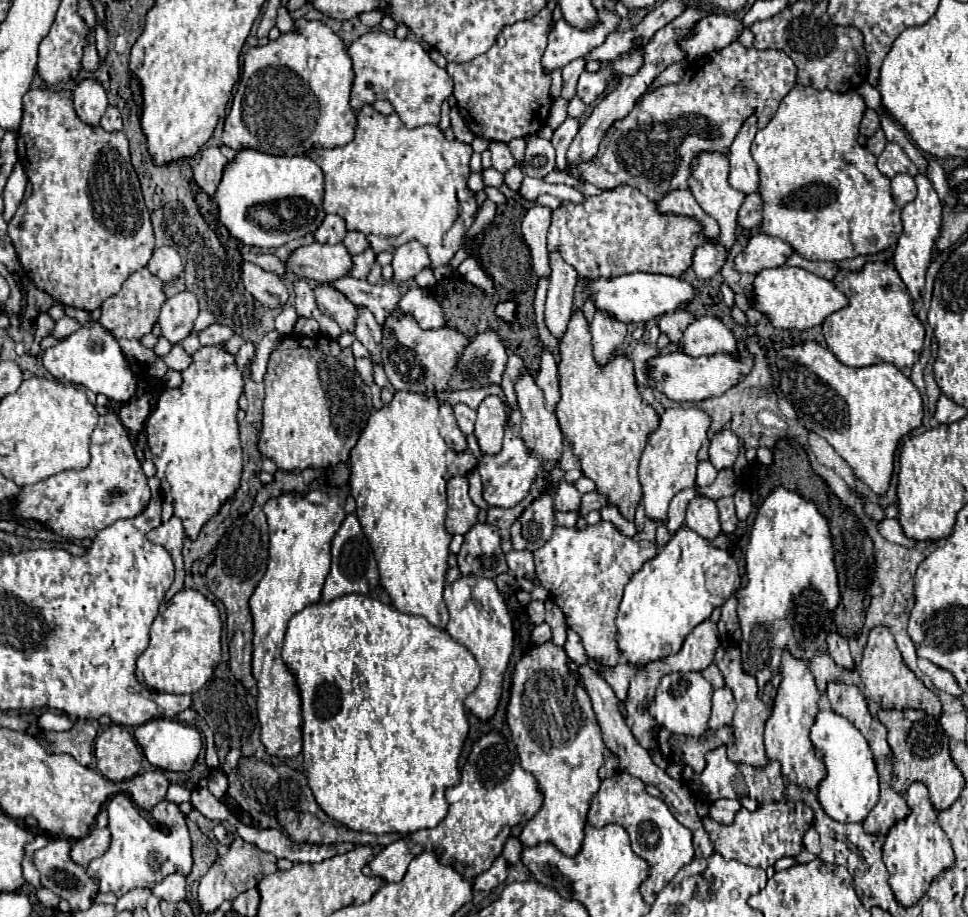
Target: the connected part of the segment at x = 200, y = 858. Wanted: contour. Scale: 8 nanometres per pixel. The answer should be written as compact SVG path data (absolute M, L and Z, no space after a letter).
M188 822L188 830L190 830L190 838L192 838L192 856L194 856L194 868L188 874L188 880L200 880L208 868L214 864L216 860L216 846L210 838L206 838L206 834L200 832L200 828L194 822Z

